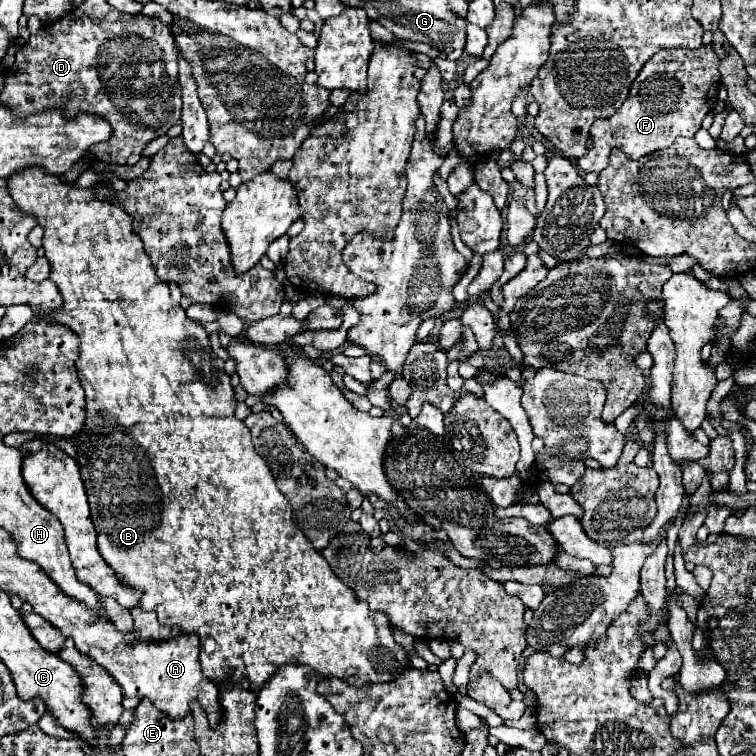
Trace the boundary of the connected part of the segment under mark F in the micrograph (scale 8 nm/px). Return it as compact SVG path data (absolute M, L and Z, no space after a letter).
M711 46L697 50L659 50L655 58L643 66L639 78L635 78L621 110L591 126L593 148L577 160L577 166L585 172L599 174L609 166L613 148L621 148L631 160L639 160L671 146L679 136L695 136L705 114L717 104L719 80L719 58Z

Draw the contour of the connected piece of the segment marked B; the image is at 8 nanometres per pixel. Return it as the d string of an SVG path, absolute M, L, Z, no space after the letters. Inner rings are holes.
M31 168L31 170L21 170L19 174L13 174L11 180L7 180L7 190L9 190L9 194L13 196L15 204L17 204L21 210L25 210L25 212L35 214L35 216L37 216L37 222L43 226L43 230L45 230L45 236L43 236L45 258L47 258L49 264L51 264L51 274L49 274L49 278L51 278L53 282L57 282L57 288L59 288L61 294L63 294L63 306L61 306L59 310L51 310L51 312L45 310L45 312L41 312L41 316L47 318L51 324L63 324L63 326L67 326L67 328L73 330L73 332L79 336L79 340L81 340L81 346L79 346L79 358L75 360L75 368L77 368L77 372L79 372L79 380L81 380L81 386L83 386L83 390L85 390L85 412L87 412L87 418L85 418L85 424L83 424L81 432L77 432L77 434L73 436L73 440L77 440L77 450L79 450L79 454L77 454L75 460L77 460L77 464L79 464L81 478L83 478L83 484L85 484L85 490L87 490L87 498L89 498L89 506L91 506L91 518L93 518L93 524L95 524L95 530L97 530L99 552L101 552L101 556L107 560L107 564L117 572L117 576L121 578L121 582L125 582L127 586L133 586L133 588L141 588L141 590L143 590L143 596L141 596L141 602L139 602L139 604L143 606L143 610L155 610L155 612L159 614L159 622L161 622L161 624L179 624L179 626L181 626L181 632L197 632L197 634L199 634L201 642L200 663L203 674L205 674L209 680L213 680L215 684L227 682L229 672L231 672L231 682L241 680L241 676L243 676L243 678L247 678L247 680L251 682L251 690L259 690L259 688L261 688L261 686L263 686L263 684L275 674L275 670L277 670L279 666L283 666L283 664L307 664L307 666L313 666L313 668L319 672L319 676L327 676L327 678L329 678L329 676L337 676L337 678L341 678L341 680L345 680L347 684L357 686L357 688L359 688L359 686L365 686L367 682L389 682L389 680L393 680L395 676L399 676L399 674L407 668L409 662L407 662L407 654L403 652L403 648L393 640L393 632L391 632L391 628L389 628L389 620L387 620L387 616L381 614L381 612L371 612L369 606L367 606L367 602L359 602L359 600L351 594L351 588L345 586L345 584L333 574L331 566L329 566L327 560L321 556L321 552L317 552L317 550L313 548L313 544L305 538L305 534L293 524L291 506L289 506L287 498L277 490L277 484L275 484L275 478L273 478L269 466L267 466L265 460L255 452L253 442L251 442L251 432L247 430L247 426L245 426L241 420L235 418L237 402L235 402L235 396L233 396L233 386L229 384L229 374L223 370L223 360L219 360L219 358L215 356L215 352L211 350L211 346L209 346L209 334L205 332L205 328L203 328L203 326L197 326L195 320L187 318L185 310L183 310L179 304L175 304L175 302L171 300L169 284L165 284L161 278L157 278L155 268L151 266L151 258L149 258L147 252L143 250L143 242L141 242L141 238L133 232L133 218L127 216L127 212L125 212L121 206L99 200L97 194L93 192L93 188L75 188L73 184L65 182L63 178L55 178L55 174L47 174L47 170L43 170L43 168Z

